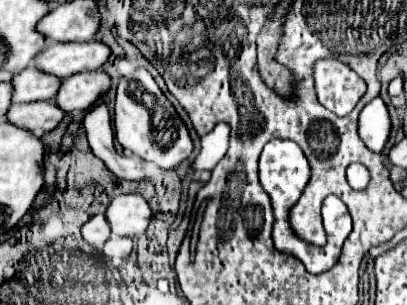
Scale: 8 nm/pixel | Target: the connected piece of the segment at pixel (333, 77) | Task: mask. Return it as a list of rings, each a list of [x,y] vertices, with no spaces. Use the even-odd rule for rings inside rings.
[[[319,60],[315,65],[315,89],[321,105],[342,117],[353,111],[366,85],[347,65],[337,61],[330,69],[330,61]]]

